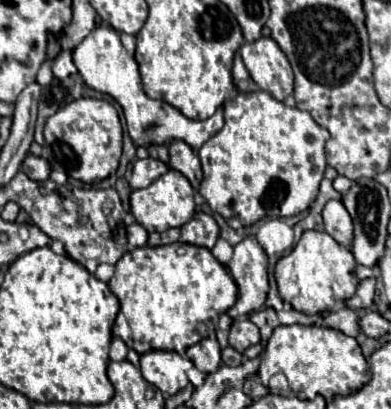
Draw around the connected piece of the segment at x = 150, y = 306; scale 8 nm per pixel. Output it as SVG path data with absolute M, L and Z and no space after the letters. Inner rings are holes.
M178 245L136 247L122 255L116 263L112 279L108 281L112 293L120 301L112 333L138 355L152 349L176 351L184 355L188 347L214 333L218 317L236 303L238 287L234 279L208 249L188 245L184 255L178 255L176 249ZM126 321L130 325L128 339Z

